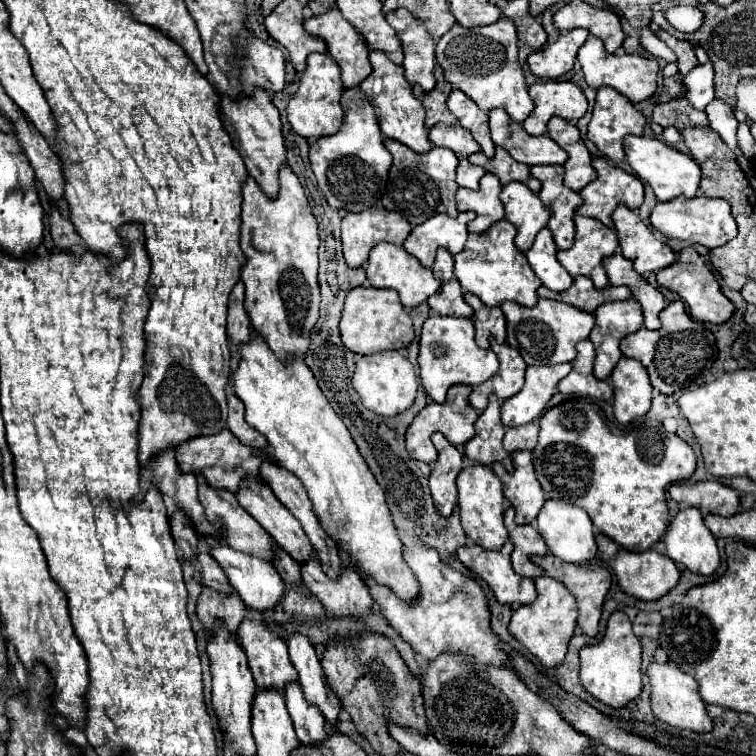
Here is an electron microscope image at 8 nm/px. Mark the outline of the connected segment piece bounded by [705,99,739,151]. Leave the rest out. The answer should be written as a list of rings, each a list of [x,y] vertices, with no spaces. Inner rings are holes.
[[[713,99],[707,107],[705,107],[705,113],[709,117],[709,126],[716,131],[720,137],[723,137],[723,141],[727,143],[729,149],[737,149],[737,125],[739,125],[737,119],[735,119],[735,113],[733,108],[726,103],[723,103],[721,99]]]

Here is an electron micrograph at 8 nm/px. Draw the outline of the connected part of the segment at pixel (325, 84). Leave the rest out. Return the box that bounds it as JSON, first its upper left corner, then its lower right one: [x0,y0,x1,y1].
[287,53,343,139]

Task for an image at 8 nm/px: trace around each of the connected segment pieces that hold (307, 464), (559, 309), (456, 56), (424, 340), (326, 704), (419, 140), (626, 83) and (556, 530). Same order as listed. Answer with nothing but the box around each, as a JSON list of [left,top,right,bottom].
[[231,335,419,601],[501,299,595,365],[435,17,535,123],[419,315,499,403],[287,633,341,727],[359,51,431,153],[577,35,659,103],[537,499,597,563]]

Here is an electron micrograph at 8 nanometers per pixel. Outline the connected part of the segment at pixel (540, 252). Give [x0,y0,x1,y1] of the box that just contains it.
[525,227,573,291]

